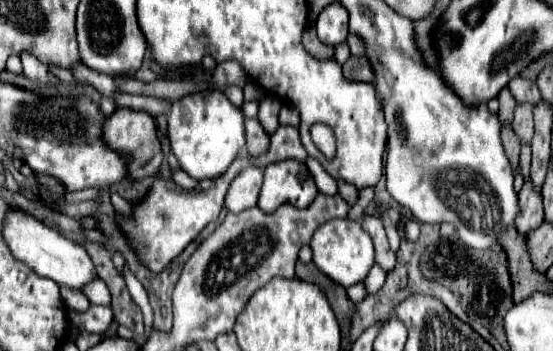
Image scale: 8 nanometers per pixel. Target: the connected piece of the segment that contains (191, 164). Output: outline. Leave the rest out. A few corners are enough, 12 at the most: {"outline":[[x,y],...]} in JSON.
{"outline":[[219,90],[173,102],[181,168],[217,178],[245,148],[245,114]]}

